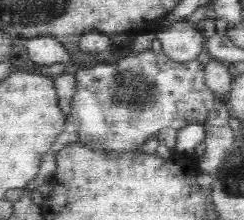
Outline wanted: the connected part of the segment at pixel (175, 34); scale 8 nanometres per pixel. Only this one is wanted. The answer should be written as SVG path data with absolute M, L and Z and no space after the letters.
M180 19L171 21L169 29L156 33L156 38L161 43L162 53L175 63L195 61L206 45L203 32L192 23Z

